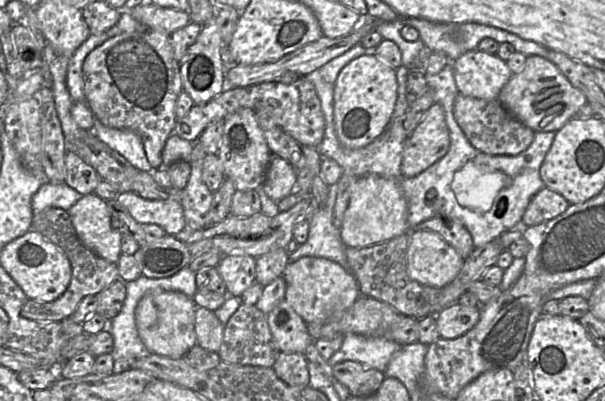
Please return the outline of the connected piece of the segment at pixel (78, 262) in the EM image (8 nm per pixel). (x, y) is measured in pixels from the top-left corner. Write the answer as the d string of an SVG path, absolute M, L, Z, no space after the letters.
M48 208L33 217L32 229L60 248L71 265L71 280L65 292L51 302L28 299L21 309L21 316L40 322L60 322L69 318L81 300L89 295L97 295L103 289L119 279L117 263L109 262L82 244L77 237L71 218L61 208Z

